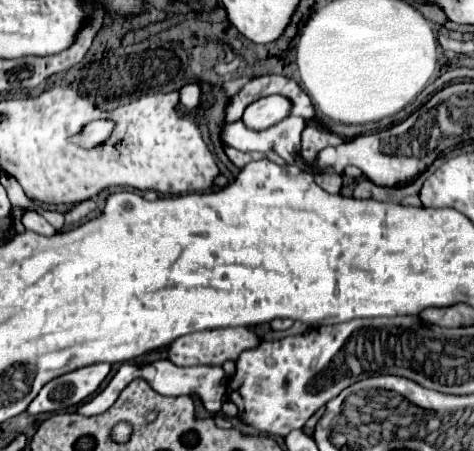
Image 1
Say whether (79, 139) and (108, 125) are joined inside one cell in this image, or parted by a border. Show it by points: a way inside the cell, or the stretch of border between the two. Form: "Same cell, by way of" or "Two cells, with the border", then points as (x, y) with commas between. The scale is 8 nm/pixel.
Same cell, by way of (93, 135)

